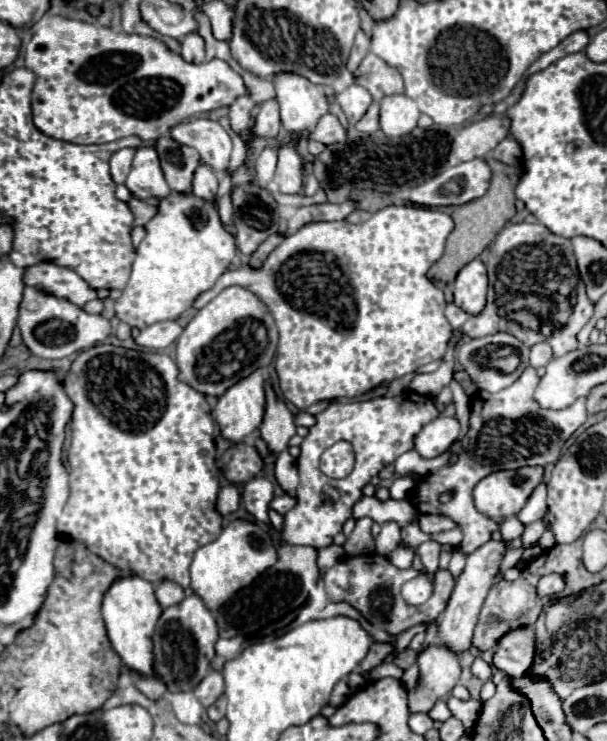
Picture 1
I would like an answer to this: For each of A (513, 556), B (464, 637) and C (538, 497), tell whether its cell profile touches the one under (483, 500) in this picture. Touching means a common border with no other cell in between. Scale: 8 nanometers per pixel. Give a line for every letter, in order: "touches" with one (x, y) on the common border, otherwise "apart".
A: apart
B: touches (507, 517)
C: touches (529, 496)

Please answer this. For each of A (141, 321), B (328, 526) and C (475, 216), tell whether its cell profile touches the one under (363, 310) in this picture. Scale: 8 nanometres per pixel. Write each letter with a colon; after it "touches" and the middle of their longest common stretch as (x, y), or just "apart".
A: touches (205, 291)
B: touches (346, 400)
C: touches (440, 257)

